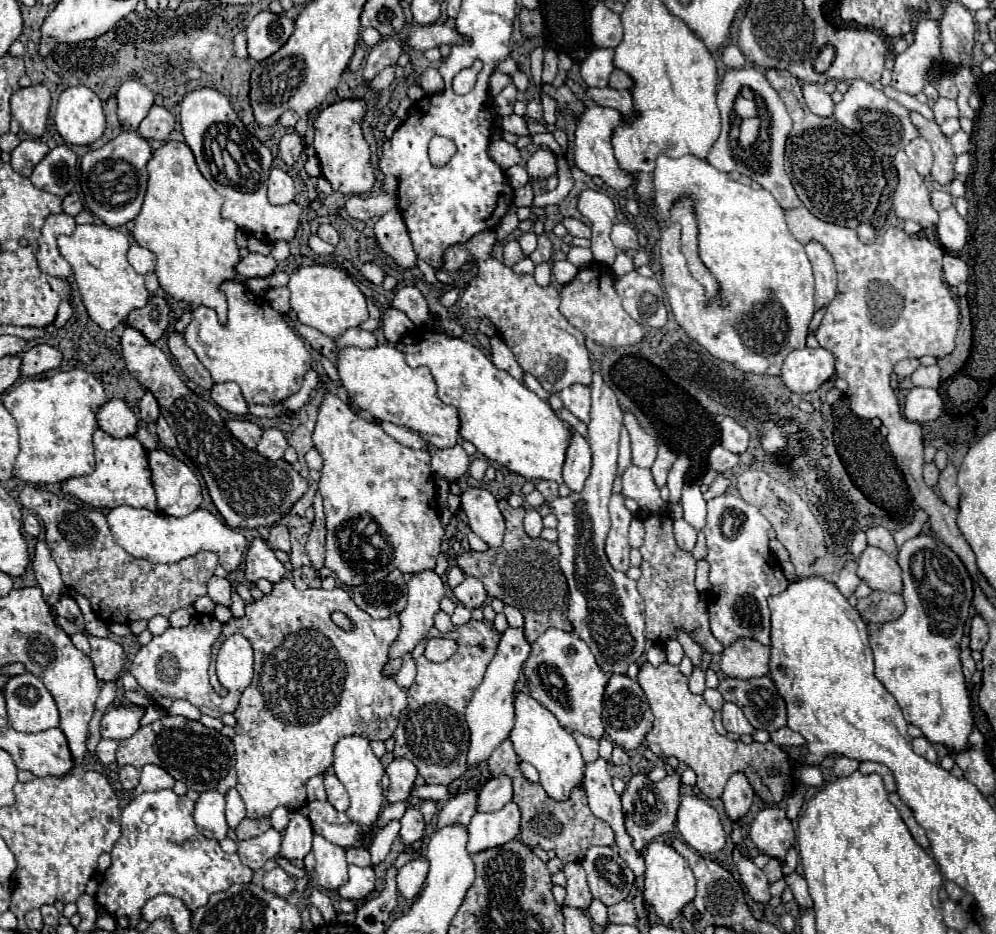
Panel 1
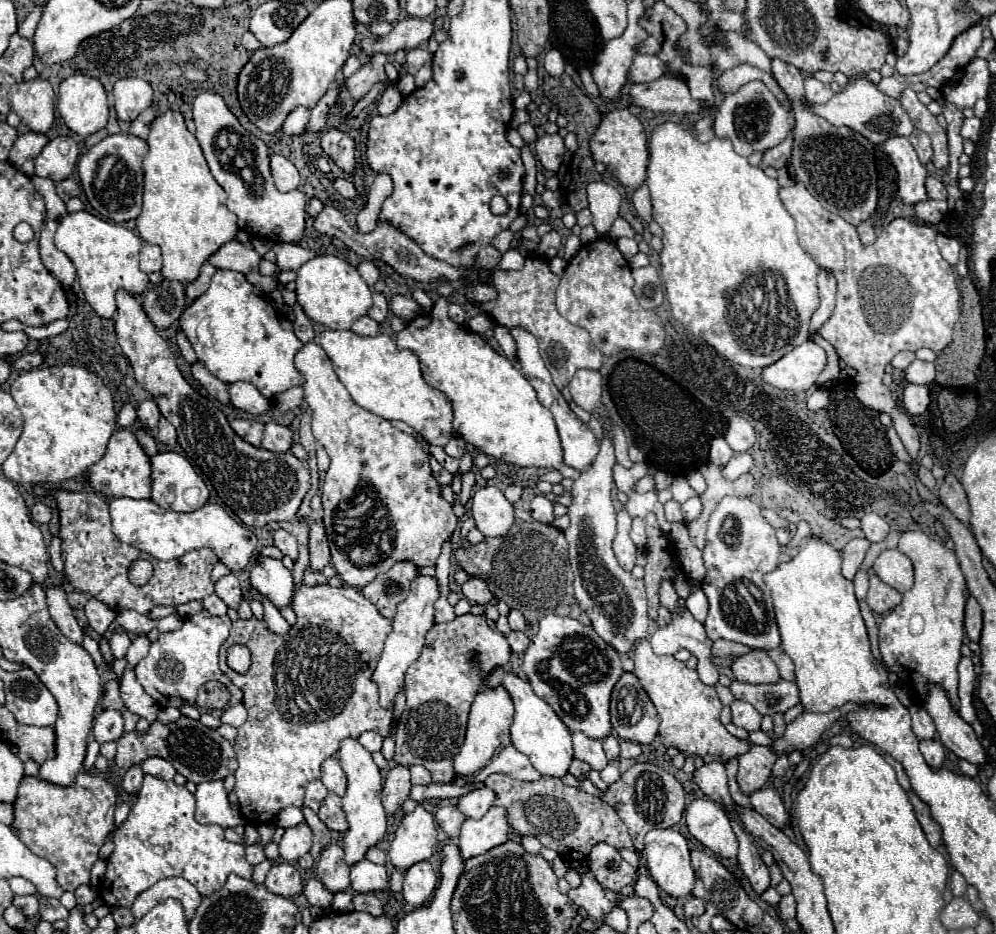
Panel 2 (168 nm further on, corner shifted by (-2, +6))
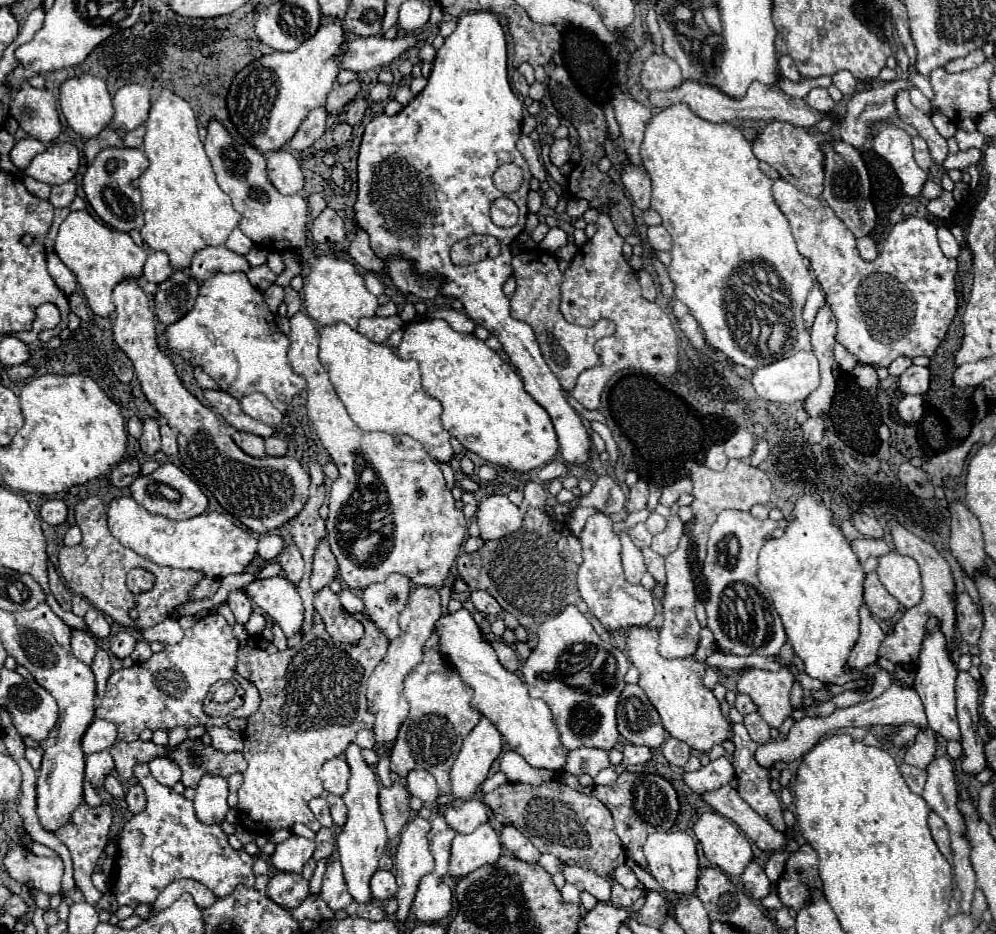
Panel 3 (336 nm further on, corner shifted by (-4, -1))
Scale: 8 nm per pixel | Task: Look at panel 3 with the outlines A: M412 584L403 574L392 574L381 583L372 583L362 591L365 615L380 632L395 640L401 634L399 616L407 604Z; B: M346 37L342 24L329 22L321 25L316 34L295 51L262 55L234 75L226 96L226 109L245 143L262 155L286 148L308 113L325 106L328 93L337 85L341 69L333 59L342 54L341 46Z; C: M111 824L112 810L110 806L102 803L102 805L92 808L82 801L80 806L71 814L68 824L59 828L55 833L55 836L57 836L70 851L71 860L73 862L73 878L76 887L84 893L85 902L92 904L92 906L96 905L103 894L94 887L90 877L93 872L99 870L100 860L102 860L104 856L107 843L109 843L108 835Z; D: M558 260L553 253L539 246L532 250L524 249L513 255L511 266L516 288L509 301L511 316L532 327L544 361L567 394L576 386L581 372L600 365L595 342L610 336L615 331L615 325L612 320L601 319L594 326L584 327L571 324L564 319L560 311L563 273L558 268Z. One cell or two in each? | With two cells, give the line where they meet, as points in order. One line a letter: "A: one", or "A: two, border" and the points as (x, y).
A: one
B: one
C: one
D: one

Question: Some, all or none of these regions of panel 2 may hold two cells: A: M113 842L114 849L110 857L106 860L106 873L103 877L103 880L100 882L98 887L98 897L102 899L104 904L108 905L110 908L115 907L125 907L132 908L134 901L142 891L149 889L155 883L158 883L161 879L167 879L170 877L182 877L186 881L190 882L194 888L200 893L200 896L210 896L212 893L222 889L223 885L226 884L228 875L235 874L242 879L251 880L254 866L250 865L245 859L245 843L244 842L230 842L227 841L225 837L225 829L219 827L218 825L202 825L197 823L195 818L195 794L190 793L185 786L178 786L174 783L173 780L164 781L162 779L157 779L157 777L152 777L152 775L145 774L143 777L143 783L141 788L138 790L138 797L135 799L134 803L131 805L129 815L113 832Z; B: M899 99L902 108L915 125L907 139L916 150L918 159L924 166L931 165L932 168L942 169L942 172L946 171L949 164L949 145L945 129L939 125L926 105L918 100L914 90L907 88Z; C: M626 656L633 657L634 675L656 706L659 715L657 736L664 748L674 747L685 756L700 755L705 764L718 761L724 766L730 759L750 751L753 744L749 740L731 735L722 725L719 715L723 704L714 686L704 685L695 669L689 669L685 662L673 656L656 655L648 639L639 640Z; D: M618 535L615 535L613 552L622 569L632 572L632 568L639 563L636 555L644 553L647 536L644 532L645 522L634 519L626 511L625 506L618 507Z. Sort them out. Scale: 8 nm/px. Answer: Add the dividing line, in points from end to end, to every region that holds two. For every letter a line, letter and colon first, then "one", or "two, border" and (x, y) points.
A: one
B: two, border (915, 128), (919, 128), (930, 139), (932, 148), (931, 164)
C: one
D: two, border (632, 521), (628, 534), (640, 553)

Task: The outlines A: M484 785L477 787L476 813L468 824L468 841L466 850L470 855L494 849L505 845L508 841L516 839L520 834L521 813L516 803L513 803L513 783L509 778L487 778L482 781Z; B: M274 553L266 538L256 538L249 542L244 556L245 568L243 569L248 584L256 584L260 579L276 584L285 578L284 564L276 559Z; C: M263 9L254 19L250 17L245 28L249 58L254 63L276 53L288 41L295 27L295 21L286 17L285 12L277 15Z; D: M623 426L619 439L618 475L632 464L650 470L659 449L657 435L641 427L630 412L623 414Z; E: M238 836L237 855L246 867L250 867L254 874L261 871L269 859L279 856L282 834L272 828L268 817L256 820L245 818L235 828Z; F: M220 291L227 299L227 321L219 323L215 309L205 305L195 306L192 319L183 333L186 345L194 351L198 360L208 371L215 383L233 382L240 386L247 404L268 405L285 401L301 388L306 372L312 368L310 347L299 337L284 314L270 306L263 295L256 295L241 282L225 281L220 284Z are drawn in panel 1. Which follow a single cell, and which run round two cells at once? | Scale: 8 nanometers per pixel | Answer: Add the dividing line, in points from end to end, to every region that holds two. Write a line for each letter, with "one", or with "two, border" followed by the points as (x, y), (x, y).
A: two, border (511, 801), (506, 802), (492, 812), (476, 812)
B: one
C: one
D: two, border (624, 426), (629, 436), (632, 463)
E: two, border (271, 828), (257, 836), (242, 839), (238, 842)
F: one

